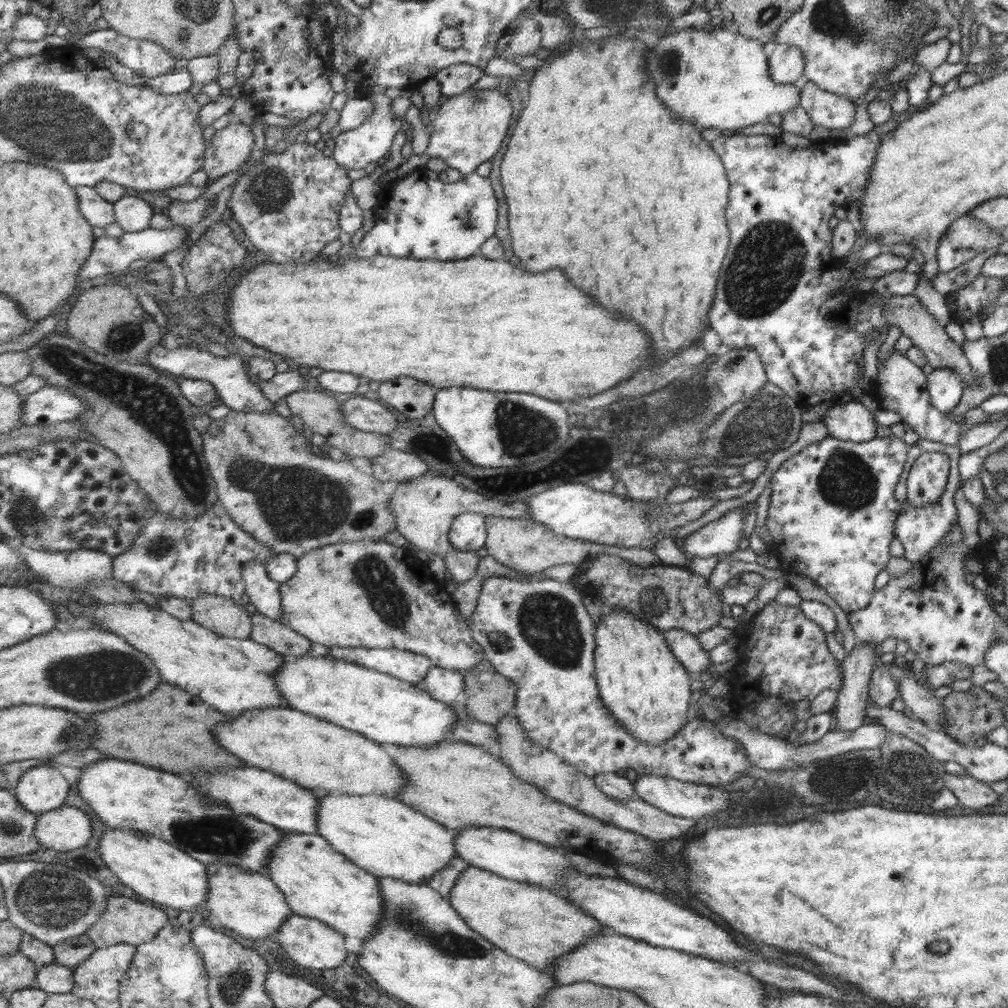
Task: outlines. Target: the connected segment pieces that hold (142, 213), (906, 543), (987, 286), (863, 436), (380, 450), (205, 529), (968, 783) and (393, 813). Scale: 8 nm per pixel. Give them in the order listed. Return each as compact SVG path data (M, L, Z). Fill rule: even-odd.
M125 195L121 200L113 203L116 223L123 231L140 231L151 224L155 213L154 205L135 196Z
M923 438L917 439L914 444L911 444L909 450L906 454L906 459L899 475L899 481L895 484L893 497L899 506L901 506L901 511L897 518L895 518L895 528L893 528L894 537L899 540L901 545L903 545L903 557L905 560L915 563L917 561L925 560L927 554L941 542L941 537L948 531L951 526L957 524L957 509L955 509L955 492L960 489L959 477L957 470L957 463L960 452L958 451L957 445L949 446L946 444L941 444L938 442L931 442L930 440L925 440ZM926 452L940 452L948 456L948 477L946 479L945 489L943 493L935 500L935 503L926 505L925 507L909 507L907 504L907 488L905 482L907 480L909 469L913 464L913 461L923 453Z
M979 272L973 282L964 288L943 295L950 320L965 322L979 314L983 305L990 300L995 302L997 296L1006 289L1004 281L995 276L983 276Z
M858 400L828 404L822 422L829 437L849 442L871 440L878 427L873 415Z
M303 389L292 392L284 398L290 412L297 415L305 426L313 433L321 434L326 439L326 446L333 446L343 453L350 455L355 461L366 464L368 461L379 458L386 454L390 447L388 440L390 435L383 435L377 432L363 432L355 426L351 426L342 413L343 401L329 396L328 392L313 392Z
M220 503L197 518L175 520L158 511L134 542L133 548L114 558L114 577L117 580L154 596L191 601L212 594L233 599L245 607L250 607L244 579L246 564L251 561L267 563L275 556L273 550L236 524Z
M945 772L942 776L942 784L965 808L983 808L998 799L987 784L975 780L967 774L955 776Z
M319 793L319 797L318 833L324 836L325 840L328 840L329 844L337 849L337 852L341 852L349 860L375 876L396 878L407 881L409 884L427 885L429 879L438 870L458 857L458 850L456 850L458 831L456 829L439 824L436 820L425 816L425 813L417 812L415 808L411 808L398 798L376 794L359 796L349 793L340 795Z

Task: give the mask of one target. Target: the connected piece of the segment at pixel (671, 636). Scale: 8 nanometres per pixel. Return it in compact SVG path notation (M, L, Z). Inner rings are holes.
M682 629L663 632L670 651L685 665L689 672L701 674L709 662L709 650L703 650L694 635Z

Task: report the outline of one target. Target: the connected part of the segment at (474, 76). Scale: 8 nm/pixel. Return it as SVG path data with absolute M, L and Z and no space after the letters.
M455 64L441 70L434 78L440 85L440 92L447 97L463 94L473 88L485 76L481 67L469 64Z

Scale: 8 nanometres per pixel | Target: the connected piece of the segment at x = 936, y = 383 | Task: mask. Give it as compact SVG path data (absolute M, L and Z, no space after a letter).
M939 367L932 369L926 375L926 389L930 403L944 415L949 414L950 410L960 399L962 380L959 375L951 369Z

